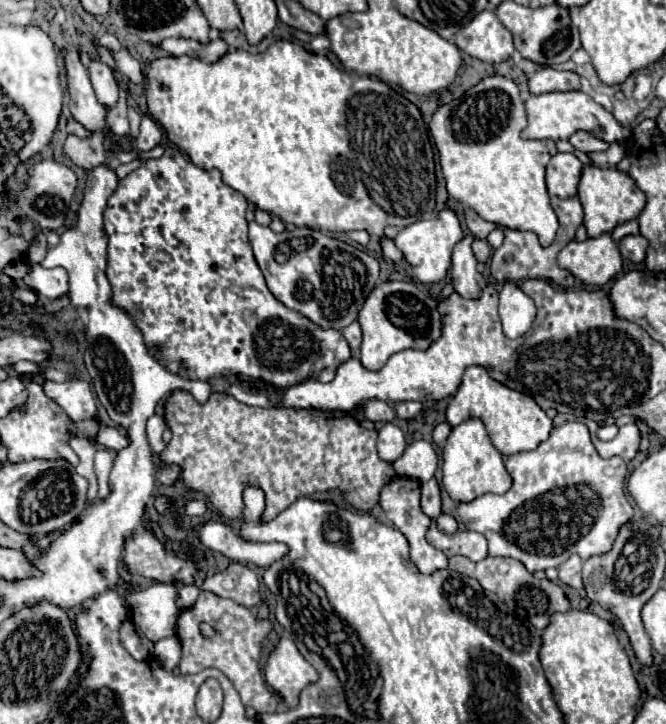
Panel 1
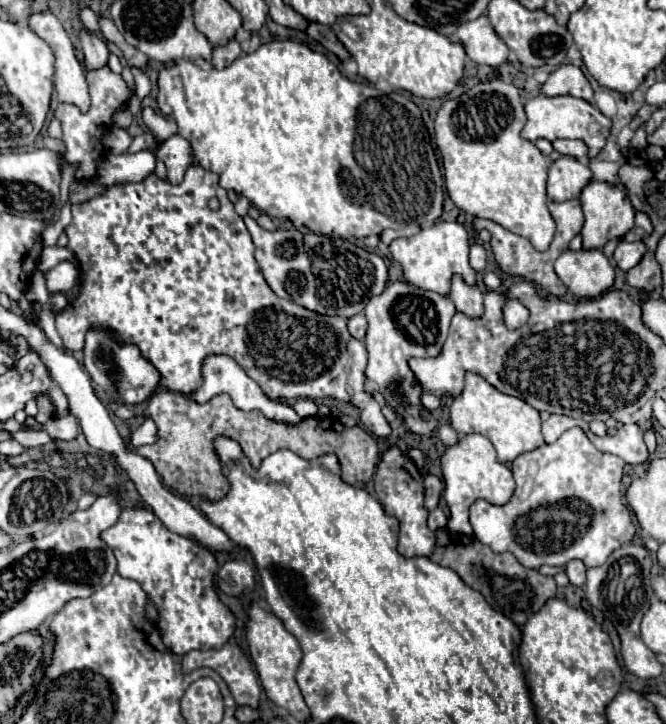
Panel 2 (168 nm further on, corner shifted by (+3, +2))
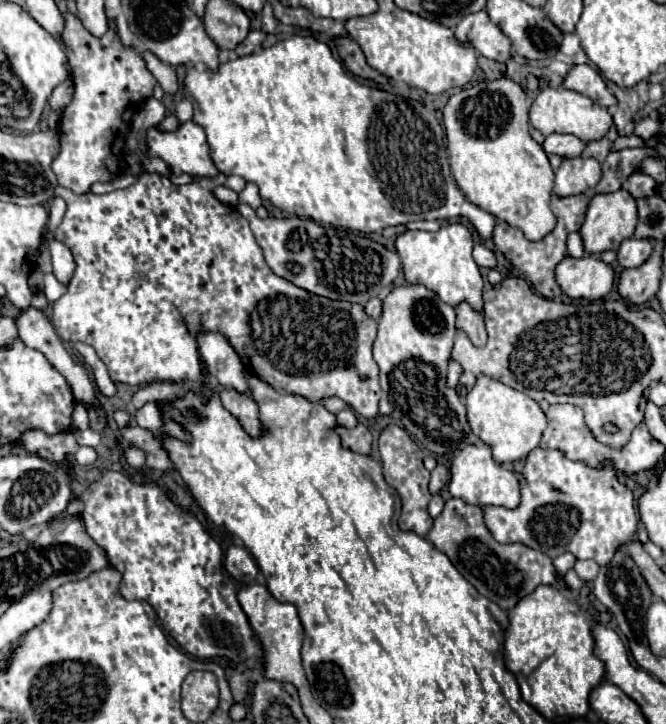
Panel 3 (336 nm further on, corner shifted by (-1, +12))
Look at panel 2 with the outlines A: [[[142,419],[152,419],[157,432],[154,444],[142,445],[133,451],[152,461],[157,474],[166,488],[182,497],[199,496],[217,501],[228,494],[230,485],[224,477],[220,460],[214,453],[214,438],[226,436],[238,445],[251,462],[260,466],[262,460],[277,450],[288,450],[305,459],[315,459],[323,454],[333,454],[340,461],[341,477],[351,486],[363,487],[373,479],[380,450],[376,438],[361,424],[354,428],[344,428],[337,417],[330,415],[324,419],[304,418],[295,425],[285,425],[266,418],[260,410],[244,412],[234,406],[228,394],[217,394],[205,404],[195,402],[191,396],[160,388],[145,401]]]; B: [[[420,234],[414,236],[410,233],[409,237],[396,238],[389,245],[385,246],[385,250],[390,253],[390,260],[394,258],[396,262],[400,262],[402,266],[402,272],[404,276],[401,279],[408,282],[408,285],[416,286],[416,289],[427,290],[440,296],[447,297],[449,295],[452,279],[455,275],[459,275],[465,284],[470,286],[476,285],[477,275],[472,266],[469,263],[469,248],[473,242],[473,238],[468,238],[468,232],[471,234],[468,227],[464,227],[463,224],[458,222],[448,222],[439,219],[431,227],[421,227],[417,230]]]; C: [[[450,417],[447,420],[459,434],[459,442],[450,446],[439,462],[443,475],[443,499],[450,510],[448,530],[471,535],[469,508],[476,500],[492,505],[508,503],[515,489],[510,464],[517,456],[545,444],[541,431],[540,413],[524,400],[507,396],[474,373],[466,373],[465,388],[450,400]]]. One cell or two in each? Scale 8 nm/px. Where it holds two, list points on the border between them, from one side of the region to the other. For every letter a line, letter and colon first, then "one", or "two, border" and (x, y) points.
A: one
B: one
C: two, border (460, 436), (467, 433), (481, 433), (493, 446), (497, 459), (509, 465)

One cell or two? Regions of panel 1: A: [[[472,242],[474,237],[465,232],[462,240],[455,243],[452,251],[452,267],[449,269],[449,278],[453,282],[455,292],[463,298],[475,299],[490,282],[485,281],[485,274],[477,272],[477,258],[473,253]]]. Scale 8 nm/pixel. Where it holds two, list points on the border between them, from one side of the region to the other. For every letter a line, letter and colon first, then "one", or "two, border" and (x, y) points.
A: one

